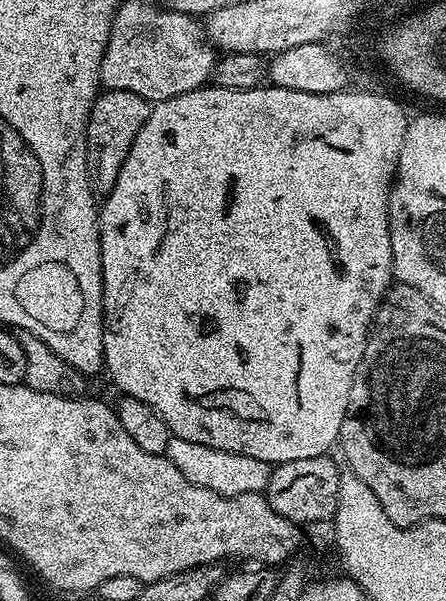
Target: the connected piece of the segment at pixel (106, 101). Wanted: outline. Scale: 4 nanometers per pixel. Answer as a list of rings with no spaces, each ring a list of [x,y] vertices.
[[[109,88],[95,97],[87,123],[87,173],[96,197],[110,196],[113,186],[117,186],[117,174],[121,174],[121,166],[125,166],[125,158],[129,158],[129,146],[133,146],[133,138],[137,138],[141,126],[145,126],[151,109],[145,98],[129,94],[129,90]]]

